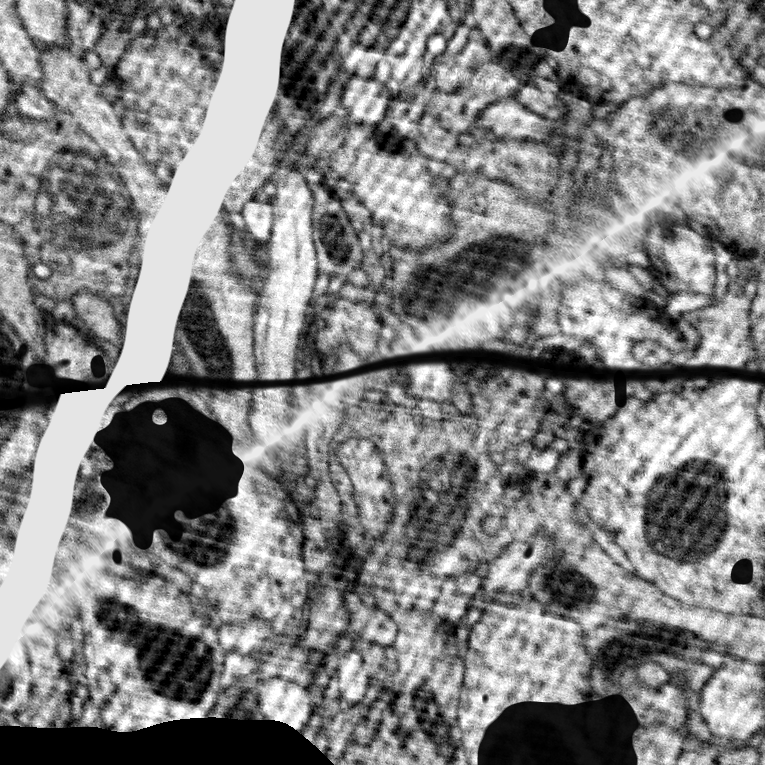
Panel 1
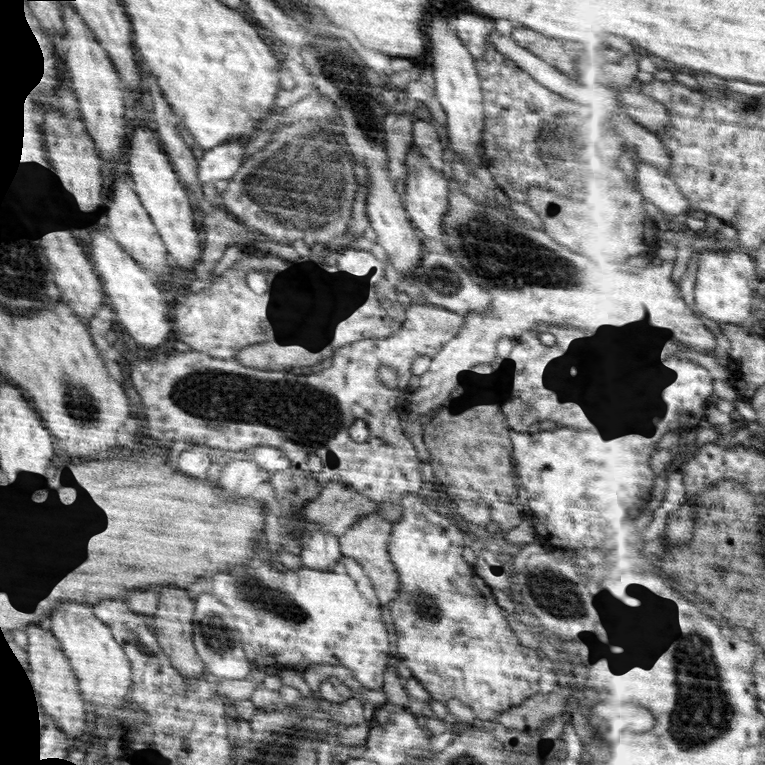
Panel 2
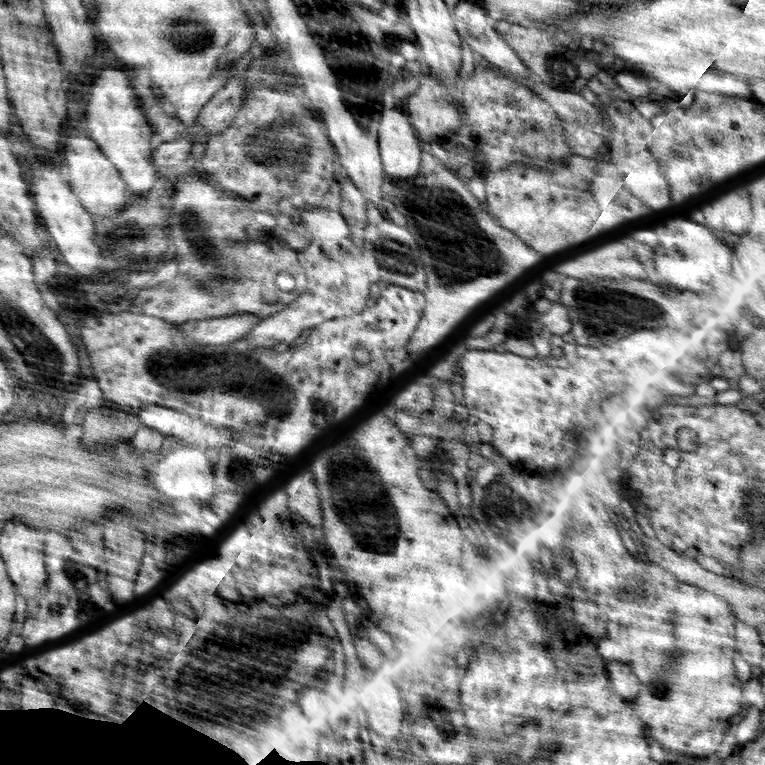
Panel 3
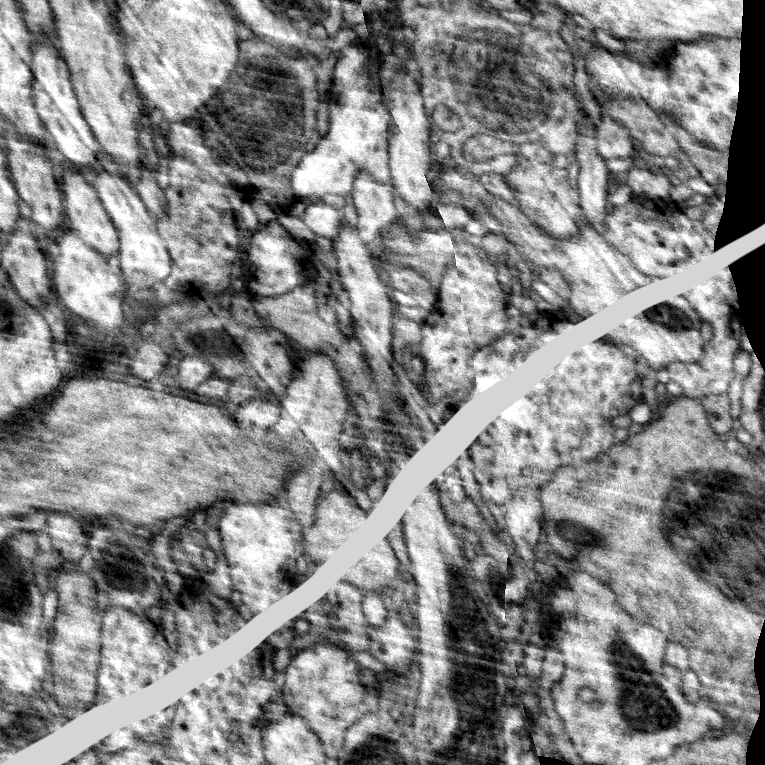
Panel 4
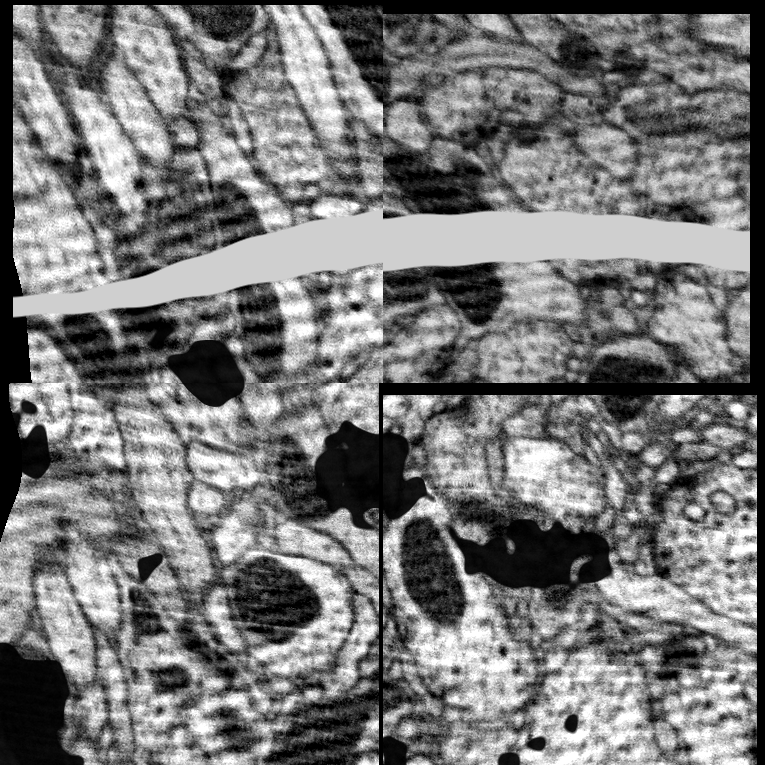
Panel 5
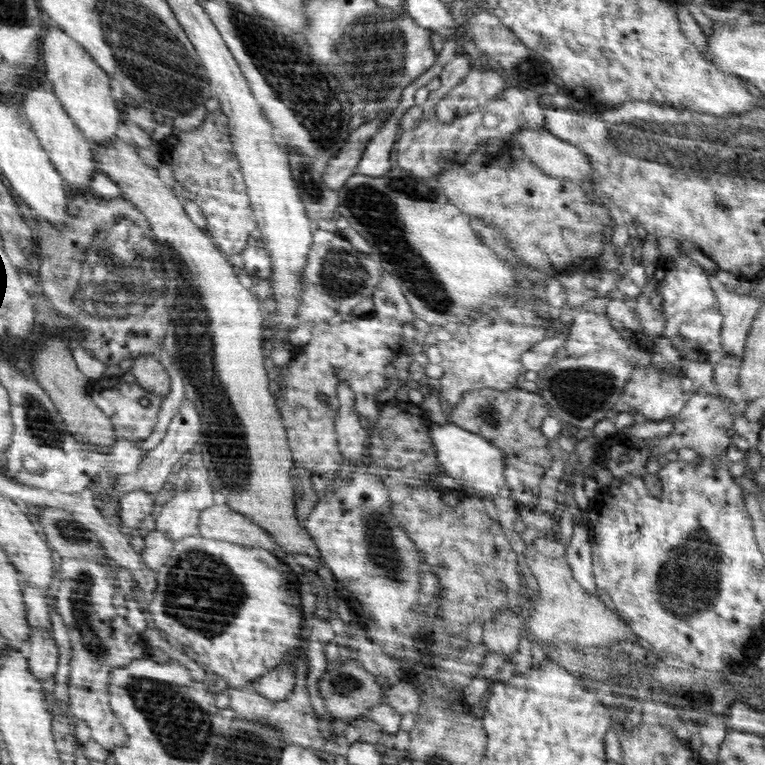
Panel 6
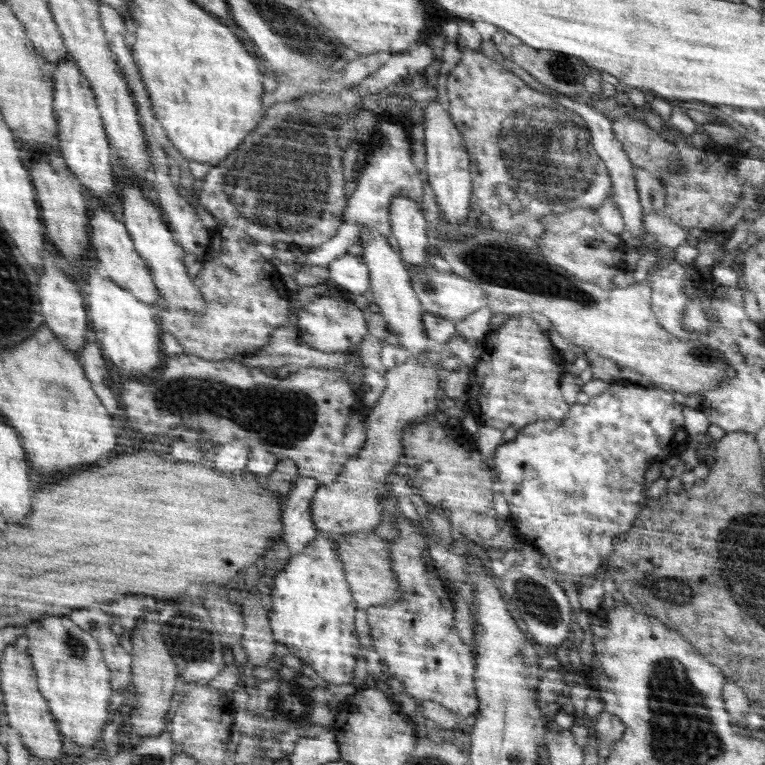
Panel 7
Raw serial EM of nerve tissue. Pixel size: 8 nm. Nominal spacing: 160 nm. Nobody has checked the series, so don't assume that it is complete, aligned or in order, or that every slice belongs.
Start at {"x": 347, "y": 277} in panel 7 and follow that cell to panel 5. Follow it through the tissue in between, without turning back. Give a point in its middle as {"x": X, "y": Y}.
{"x": 336, "y": 209}

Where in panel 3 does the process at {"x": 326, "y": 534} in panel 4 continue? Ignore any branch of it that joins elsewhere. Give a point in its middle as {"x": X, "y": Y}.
{"x": 239, "y": 469}

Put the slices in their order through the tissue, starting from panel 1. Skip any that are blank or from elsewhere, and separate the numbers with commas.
1, 6, 5, 3, 2, 7, 4

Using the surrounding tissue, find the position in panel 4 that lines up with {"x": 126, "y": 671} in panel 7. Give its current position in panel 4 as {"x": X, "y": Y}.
{"x": 52, "y": 594}

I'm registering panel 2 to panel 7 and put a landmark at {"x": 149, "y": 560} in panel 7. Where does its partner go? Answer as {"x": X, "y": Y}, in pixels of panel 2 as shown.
{"x": 179, "y": 560}

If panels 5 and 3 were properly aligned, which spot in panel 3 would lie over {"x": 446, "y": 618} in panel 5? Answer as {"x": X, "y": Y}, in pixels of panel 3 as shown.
{"x": 380, "y": 533}

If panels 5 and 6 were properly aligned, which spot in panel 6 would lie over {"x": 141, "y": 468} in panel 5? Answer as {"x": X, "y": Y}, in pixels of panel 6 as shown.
{"x": 87, "y": 479}

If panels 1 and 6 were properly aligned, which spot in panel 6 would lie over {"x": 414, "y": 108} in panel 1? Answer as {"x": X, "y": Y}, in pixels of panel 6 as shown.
{"x": 412, "y": 146}

